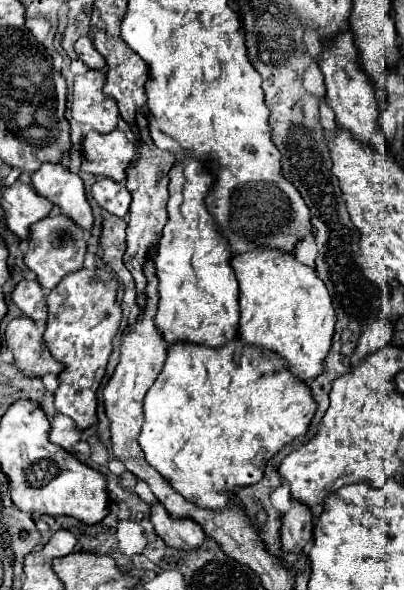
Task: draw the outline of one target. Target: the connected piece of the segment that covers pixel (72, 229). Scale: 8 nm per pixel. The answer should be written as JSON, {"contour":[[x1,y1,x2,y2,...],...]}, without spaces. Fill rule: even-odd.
{"contour":[[56,215,56,217,46,217,42,223,34,223,30,227,30,239,28,239,28,251,24,257,24,263,38,275,38,283,50,291,54,289,66,273,78,271,82,267,86,255,86,241,84,241,84,231,66,215]]}

